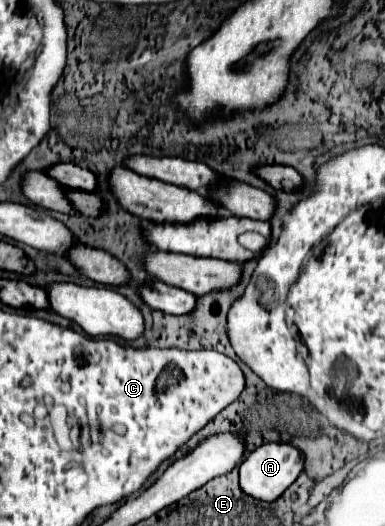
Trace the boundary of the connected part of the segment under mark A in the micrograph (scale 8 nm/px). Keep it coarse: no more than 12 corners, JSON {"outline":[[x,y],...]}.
{"outline":[[267,442],[239,466],[241,490],[279,498],[303,472],[291,444]]}

